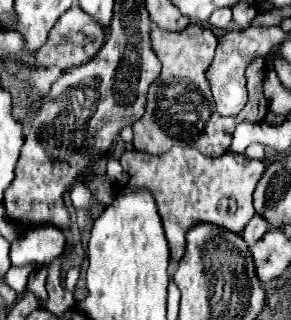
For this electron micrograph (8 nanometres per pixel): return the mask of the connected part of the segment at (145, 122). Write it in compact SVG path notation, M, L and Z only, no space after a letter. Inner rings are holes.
M190 24L182 32L168 32L160 30L158 26L152 28L152 44L158 60L162 62L162 74L156 84L150 86L148 104L142 118L132 124L134 140L132 146L138 152L148 152L152 156L162 156L176 144L192 146L208 158L218 158L230 150L232 132L240 122L262 122L268 112L268 102L262 94L262 82L266 74L264 58L258 58L246 70L248 78L248 102L238 116L218 116L210 86L206 84L206 68L214 58L216 50L216 36L206 24Z

